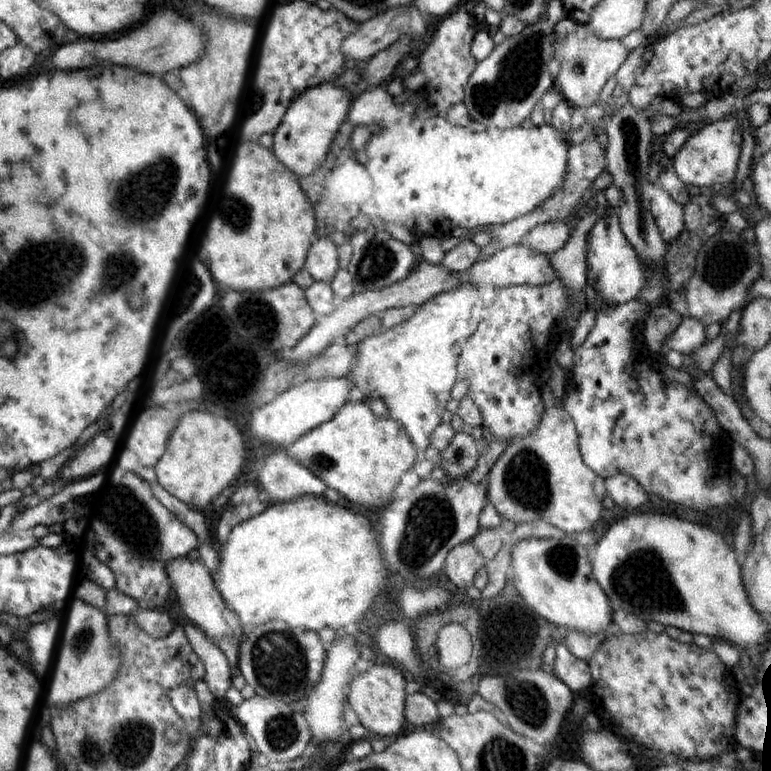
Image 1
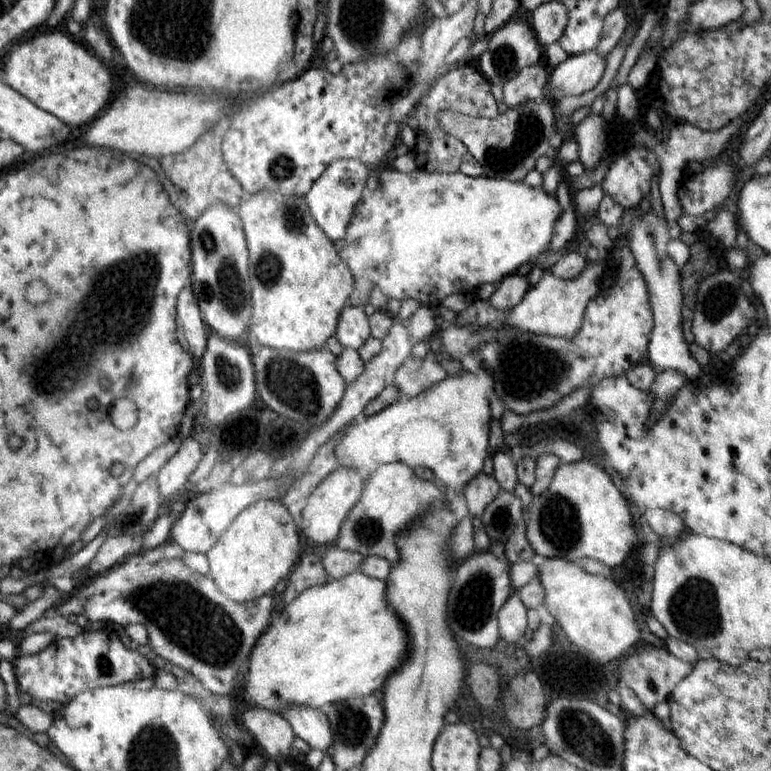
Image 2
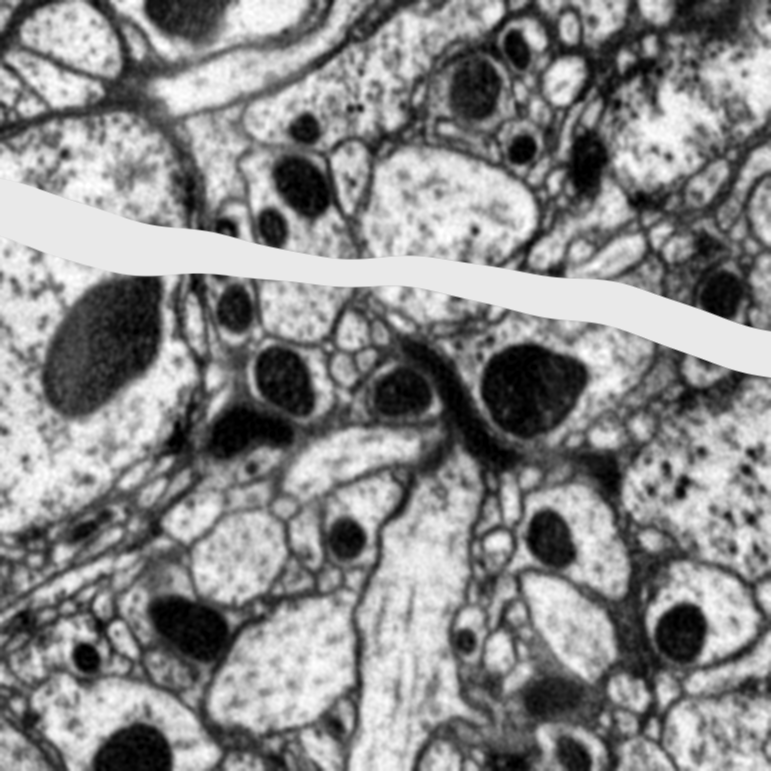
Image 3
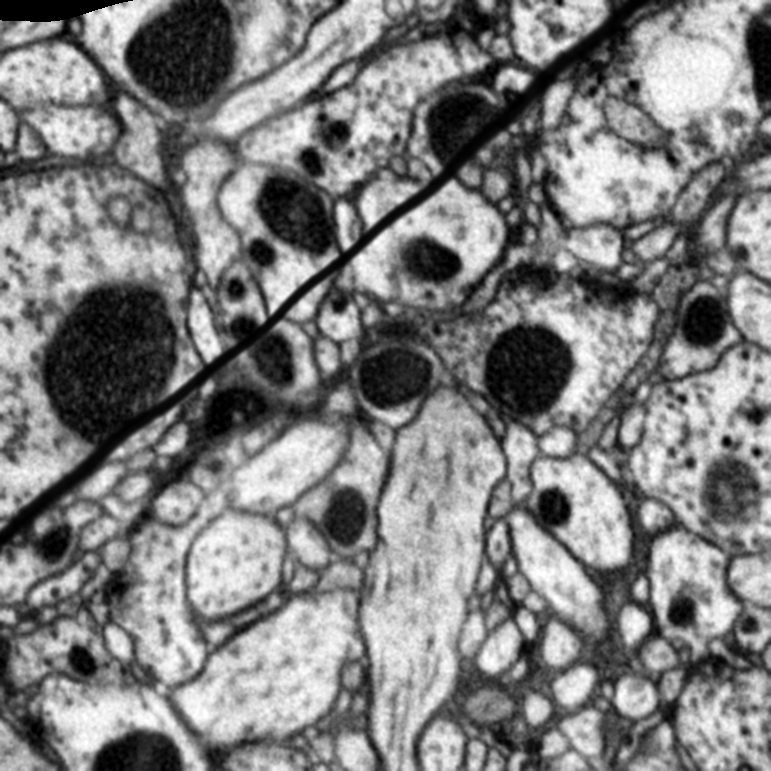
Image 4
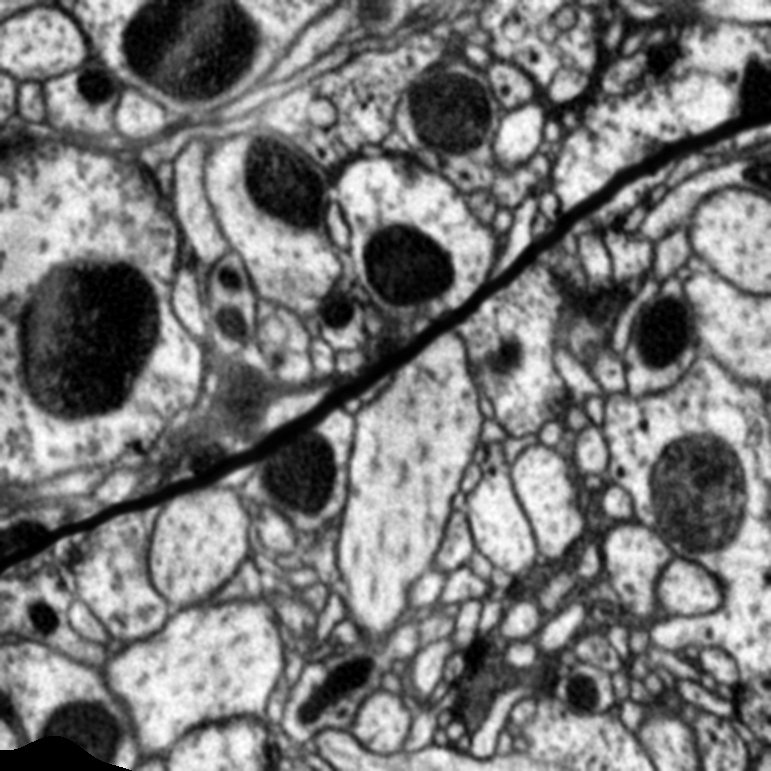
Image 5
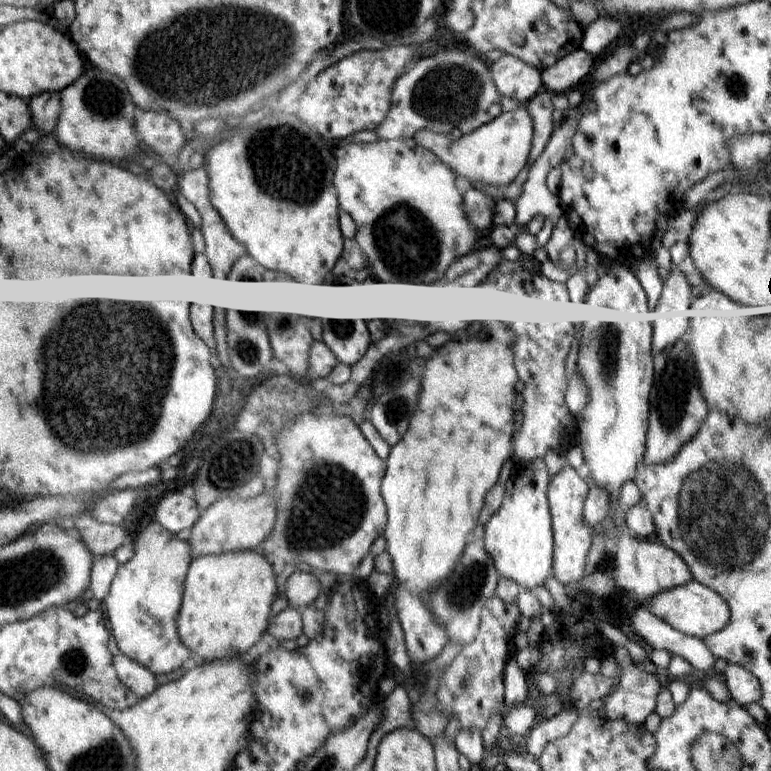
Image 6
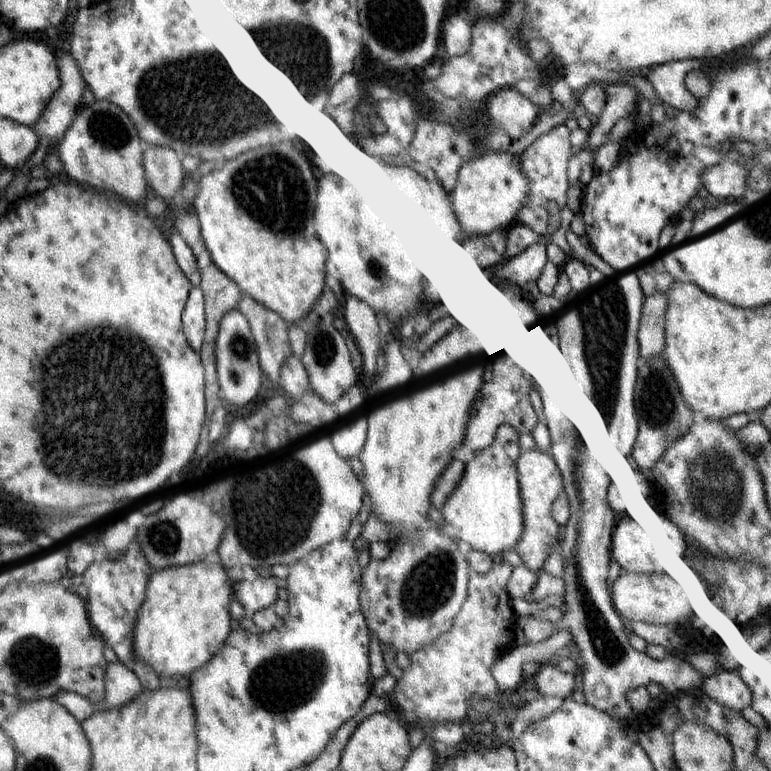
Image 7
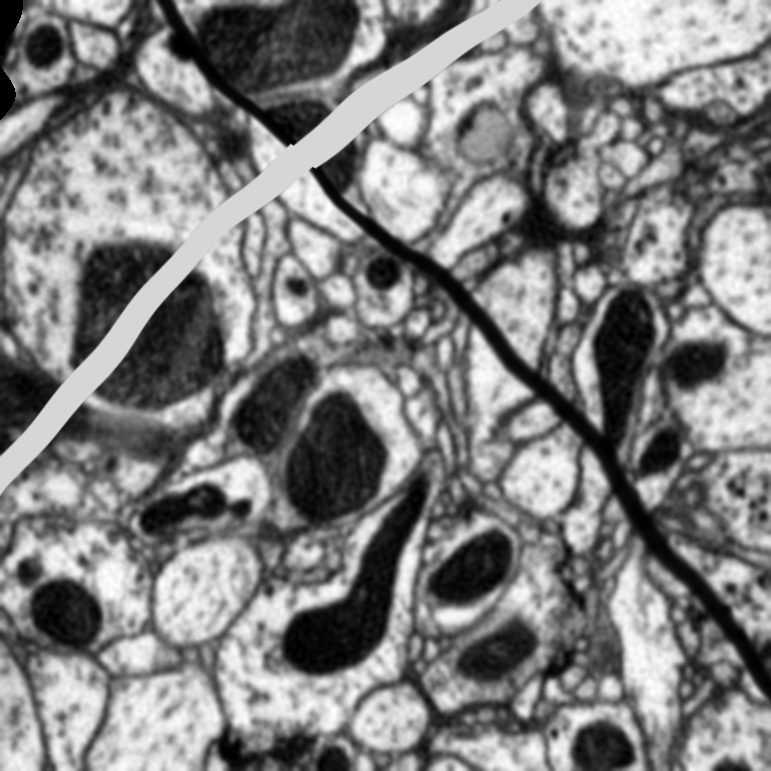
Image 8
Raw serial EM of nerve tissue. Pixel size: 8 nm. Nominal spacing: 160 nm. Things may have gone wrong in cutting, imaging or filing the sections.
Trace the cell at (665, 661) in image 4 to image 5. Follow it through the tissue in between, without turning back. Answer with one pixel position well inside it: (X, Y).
(593, 651)

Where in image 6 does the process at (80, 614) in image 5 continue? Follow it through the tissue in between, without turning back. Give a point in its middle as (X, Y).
(139, 678)

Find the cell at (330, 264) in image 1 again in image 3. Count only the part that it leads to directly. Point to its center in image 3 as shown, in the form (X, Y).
(352, 332)

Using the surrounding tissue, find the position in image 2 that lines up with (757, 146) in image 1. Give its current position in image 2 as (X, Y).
(766, 167)

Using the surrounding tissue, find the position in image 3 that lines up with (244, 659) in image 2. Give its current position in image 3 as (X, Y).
(233, 656)

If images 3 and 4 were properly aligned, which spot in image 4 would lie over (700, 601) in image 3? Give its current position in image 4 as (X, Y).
(705, 576)

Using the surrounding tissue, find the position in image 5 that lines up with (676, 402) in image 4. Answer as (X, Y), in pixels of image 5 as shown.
(650, 394)

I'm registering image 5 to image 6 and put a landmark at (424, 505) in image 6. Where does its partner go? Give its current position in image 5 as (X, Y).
(389, 473)

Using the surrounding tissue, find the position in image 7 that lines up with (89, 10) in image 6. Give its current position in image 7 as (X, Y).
(82, 29)

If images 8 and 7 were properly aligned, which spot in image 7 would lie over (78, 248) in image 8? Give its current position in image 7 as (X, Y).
(32, 351)

